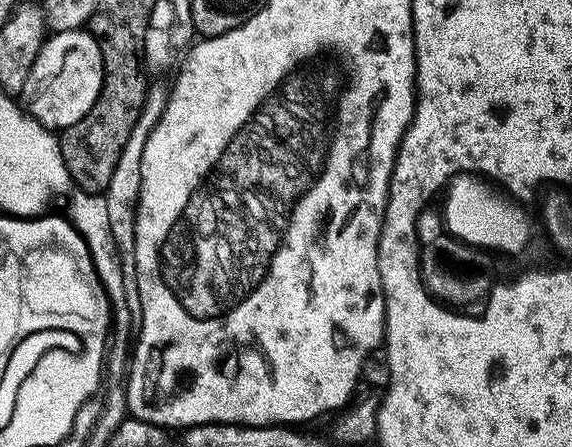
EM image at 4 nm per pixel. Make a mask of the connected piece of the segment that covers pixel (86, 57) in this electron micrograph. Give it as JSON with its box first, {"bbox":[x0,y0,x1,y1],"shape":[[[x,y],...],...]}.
{"bbox":[21,28,103,130],"shape":[[[74,28],[44,39],[40,52],[25,78],[21,104],[28,116],[52,130],[66,130],[81,122],[97,102],[103,85],[103,59],[90,31]]]}

